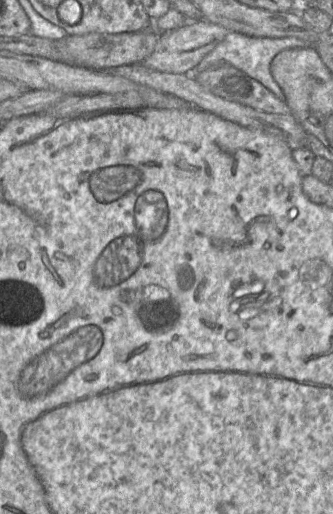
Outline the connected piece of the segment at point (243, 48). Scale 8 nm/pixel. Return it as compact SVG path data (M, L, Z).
M229 31L226 37L202 59L202 61L199 63L195 70L203 71L211 67L212 65L229 64L246 73L251 78L259 81L267 89L269 89L276 97L278 97L282 101L285 101L284 92L274 80L271 74L270 64L274 57L281 51L285 49L302 48L305 45L307 45L307 43L295 37L253 37Z

